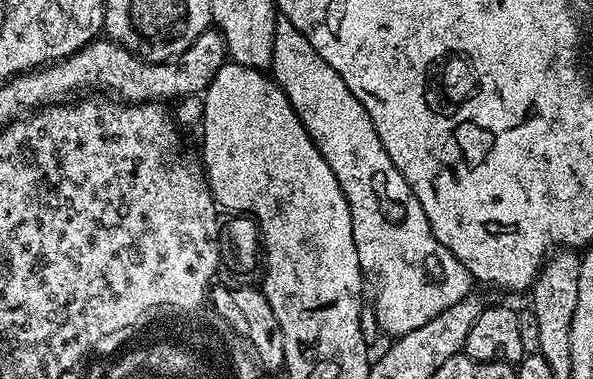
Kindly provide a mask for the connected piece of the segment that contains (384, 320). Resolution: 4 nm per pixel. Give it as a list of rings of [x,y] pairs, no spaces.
[[[279,16],[274,23],[274,42],[272,43],[270,69],[274,80],[278,82],[278,86],[284,91],[284,95],[288,95],[300,123],[316,143],[320,155],[324,155],[328,167],[332,167],[332,175],[336,175],[336,183],[340,183],[340,191],[344,191],[344,199],[348,199],[348,207],[352,215],[352,235],[356,243],[358,258],[362,264],[362,271],[363,274],[370,276],[371,273],[374,276],[374,289],[378,292],[374,297],[374,309],[378,312],[379,327],[384,332],[390,333],[391,338],[402,337],[408,331],[416,331],[420,327],[424,327],[424,323],[428,323],[428,319],[436,319],[436,315],[440,315],[440,311],[452,307],[452,303],[458,303],[460,299],[471,296],[472,278],[470,273],[464,267],[464,263],[458,261],[456,255],[452,255],[452,251],[448,251],[448,247],[444,247],[444,243],[440,243],[440,239],[436,239],[436,235],[432,235],[432,227],[428,223],[428,215],[424,215],[424,207],[420,207],[420,199],[416,199],[416,195],[408,187],[404,175],[400,175],[396,163],[392,163],[388,151],[384,151],[384,143],[380,143],[380,135],[376,135],[376,127],[372,123],[368,111],[360,103],[360,99],[356,99],[356,95],[352,95],[352,91],[348,91],[348,83],[344,83],[344,79],[340,79],[340,75],[336,75],[336,71],[332,71],[332,67],[328,67],[328,63],[324,63],[324,59],[320,59],[320,55],[316,55],[316,47],[312,47],[312,43],[308,43],[306,36],[296,27],[292,27],[289,19],[283,16]]]

